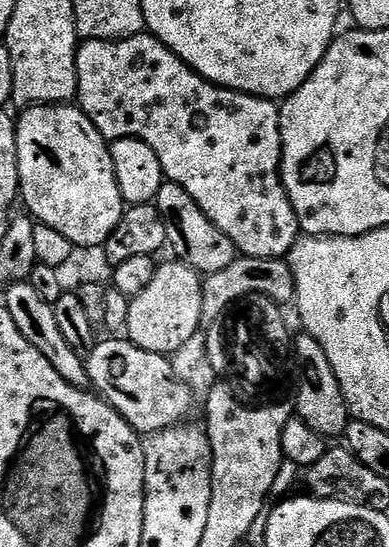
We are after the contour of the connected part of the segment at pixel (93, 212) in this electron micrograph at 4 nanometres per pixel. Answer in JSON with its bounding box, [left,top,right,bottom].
[16,103,126,246]

